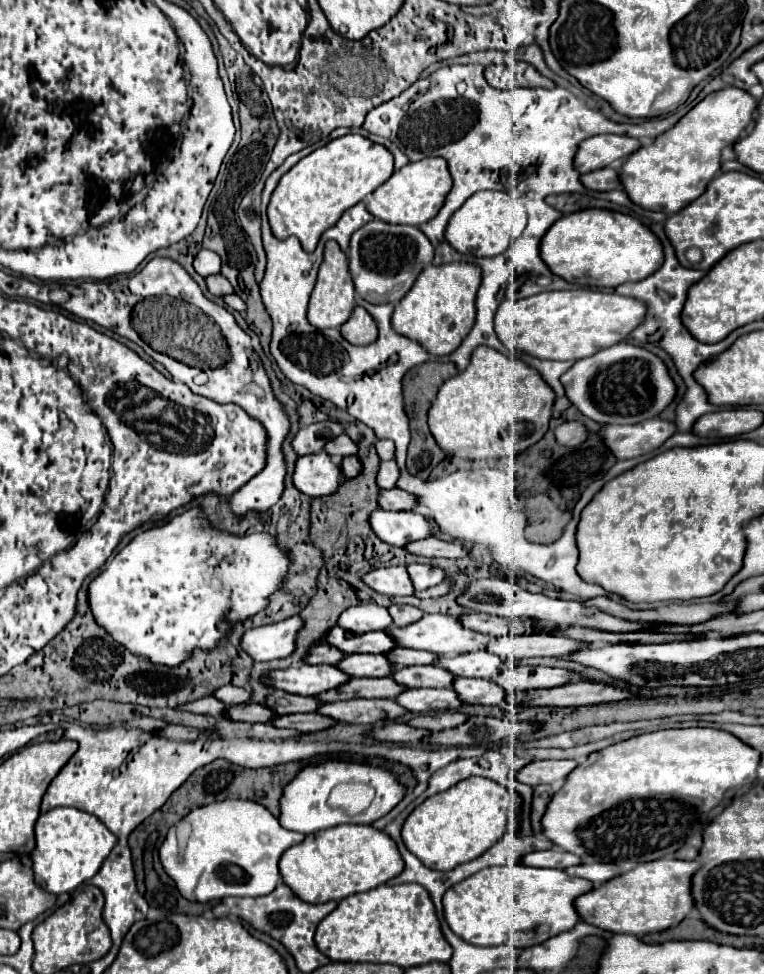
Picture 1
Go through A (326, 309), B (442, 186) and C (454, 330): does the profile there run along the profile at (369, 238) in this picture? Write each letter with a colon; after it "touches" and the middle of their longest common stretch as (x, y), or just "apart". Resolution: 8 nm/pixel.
A: touches (351, 275)
B: touches (395, 224)
C: touches (413, 283)

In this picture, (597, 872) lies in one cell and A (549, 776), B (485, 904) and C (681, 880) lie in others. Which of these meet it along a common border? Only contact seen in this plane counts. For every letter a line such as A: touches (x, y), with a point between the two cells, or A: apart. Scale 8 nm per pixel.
A: apart
B: touches (580, 877)
C: touches (608, 880)

